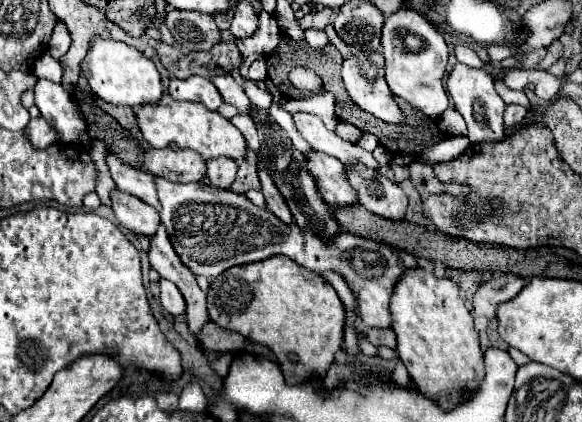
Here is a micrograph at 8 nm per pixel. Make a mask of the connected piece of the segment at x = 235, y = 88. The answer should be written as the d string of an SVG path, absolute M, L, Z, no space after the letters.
M229 73L227 75L219 75L219 77L213 77L211 81L219 89L219 93L221 93L221 97L223 97L225 103L235 105L239 109L239 113L243 113L243 115L251 115L253 113L253 107L251 107L249 97L245 95L243 87Z

